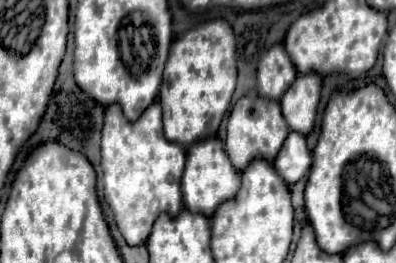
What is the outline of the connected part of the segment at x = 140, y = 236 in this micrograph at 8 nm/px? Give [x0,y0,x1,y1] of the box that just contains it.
[101,102,185,246]

